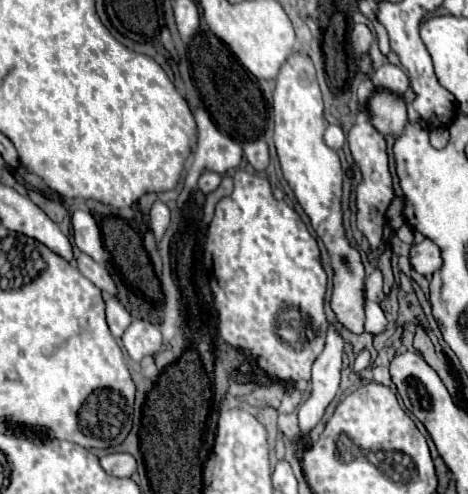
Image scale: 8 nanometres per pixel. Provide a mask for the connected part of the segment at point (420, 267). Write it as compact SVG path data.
M423 240L421 244L411 246L409 262L411 262L413 270L423 274L423 276L431 276L443 264L439 248L433 242L427 242L427 240Z

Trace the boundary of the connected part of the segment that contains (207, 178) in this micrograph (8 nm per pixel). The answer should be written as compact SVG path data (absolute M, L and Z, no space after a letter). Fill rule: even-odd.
M207 170L207 172L203 172L201 178L199 178L199 188L201 188L203 194L213 192L219 184L221 184L221 174L217 174L217 172L209 172L209 170Z

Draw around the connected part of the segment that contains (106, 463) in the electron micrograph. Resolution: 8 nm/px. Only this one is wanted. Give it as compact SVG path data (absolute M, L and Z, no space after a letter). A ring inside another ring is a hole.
M107 454L101 458L101 466L107 474L117 478L131 478L137 470L135 458L131 458L131 454Z

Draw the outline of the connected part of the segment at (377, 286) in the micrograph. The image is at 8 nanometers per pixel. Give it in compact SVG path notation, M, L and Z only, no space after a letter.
M367 282L365 286L365 298L373 302L381 302L385 298L383 294L383 282Z

